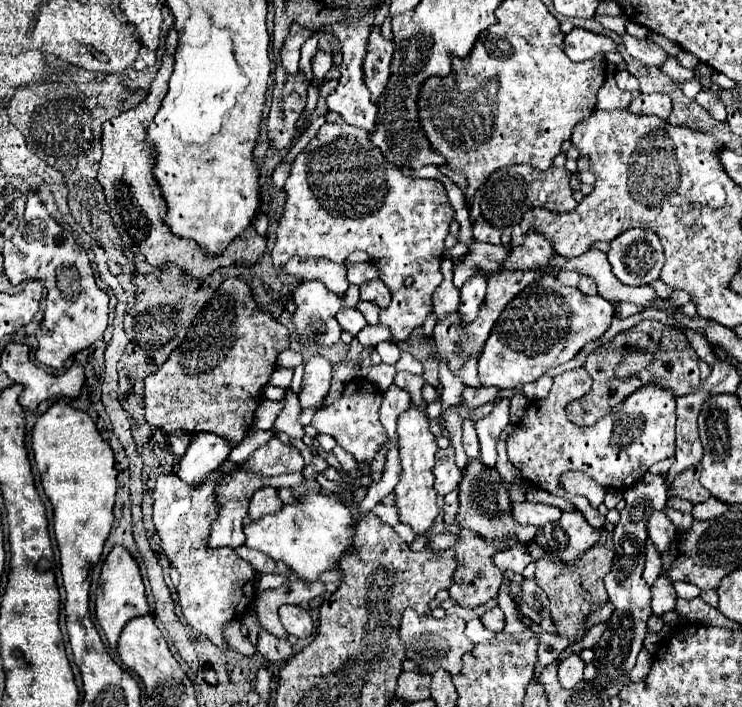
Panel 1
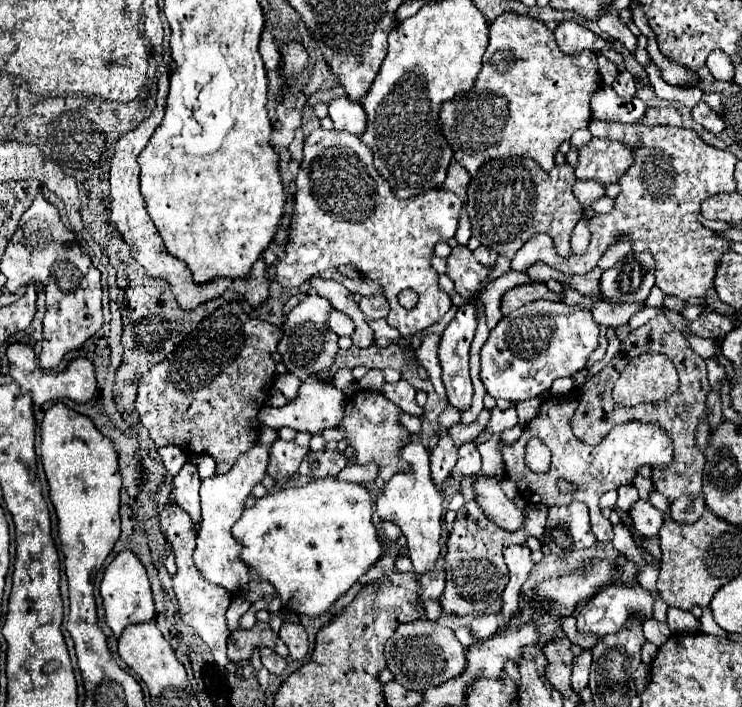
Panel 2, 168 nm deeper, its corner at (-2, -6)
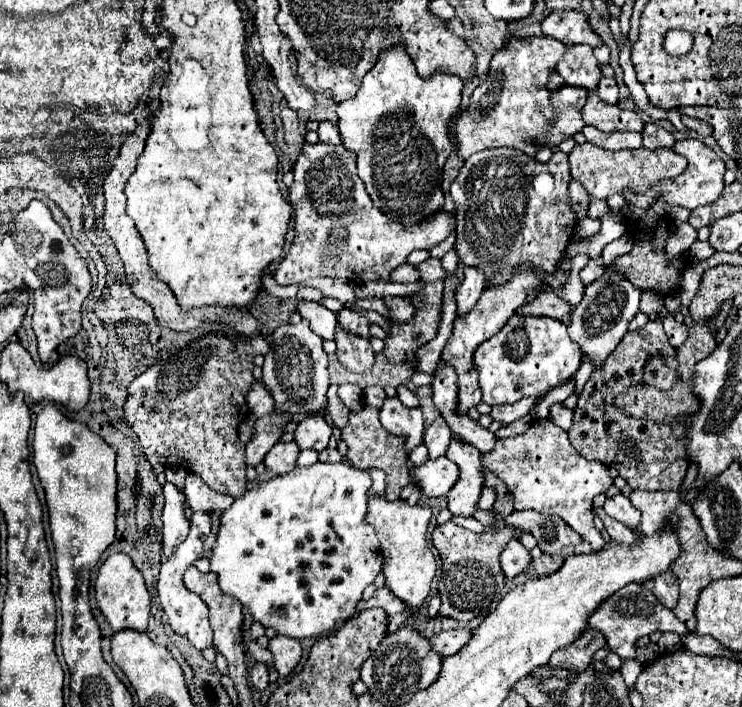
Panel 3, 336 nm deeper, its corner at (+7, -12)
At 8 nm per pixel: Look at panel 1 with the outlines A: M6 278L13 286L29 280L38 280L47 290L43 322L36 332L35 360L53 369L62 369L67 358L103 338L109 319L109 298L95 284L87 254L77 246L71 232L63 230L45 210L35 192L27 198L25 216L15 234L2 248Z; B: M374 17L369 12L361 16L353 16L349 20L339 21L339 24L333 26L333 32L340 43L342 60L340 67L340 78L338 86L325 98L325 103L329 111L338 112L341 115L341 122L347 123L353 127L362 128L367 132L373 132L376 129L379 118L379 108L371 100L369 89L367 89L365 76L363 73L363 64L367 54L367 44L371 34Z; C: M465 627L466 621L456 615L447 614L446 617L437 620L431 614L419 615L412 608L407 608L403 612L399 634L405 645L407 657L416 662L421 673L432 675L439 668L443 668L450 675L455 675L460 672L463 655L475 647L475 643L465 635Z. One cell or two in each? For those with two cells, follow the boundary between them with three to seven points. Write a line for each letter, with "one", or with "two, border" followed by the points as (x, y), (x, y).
A: one
B: one
C: one

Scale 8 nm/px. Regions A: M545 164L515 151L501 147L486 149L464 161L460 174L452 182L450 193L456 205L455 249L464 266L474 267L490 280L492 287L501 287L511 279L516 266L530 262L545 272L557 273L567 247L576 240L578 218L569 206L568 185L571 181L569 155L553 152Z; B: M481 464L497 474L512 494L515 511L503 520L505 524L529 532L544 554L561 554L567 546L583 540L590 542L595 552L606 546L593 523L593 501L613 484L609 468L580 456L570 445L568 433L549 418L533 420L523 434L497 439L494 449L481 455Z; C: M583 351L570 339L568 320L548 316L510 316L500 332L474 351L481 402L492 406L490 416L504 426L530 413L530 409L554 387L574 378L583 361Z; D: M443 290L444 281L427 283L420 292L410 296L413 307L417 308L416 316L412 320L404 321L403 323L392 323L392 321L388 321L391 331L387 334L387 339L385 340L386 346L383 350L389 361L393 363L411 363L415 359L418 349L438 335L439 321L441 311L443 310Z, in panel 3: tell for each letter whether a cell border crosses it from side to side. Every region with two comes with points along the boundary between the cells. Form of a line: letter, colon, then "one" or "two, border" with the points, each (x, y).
A: one
B: two, border (515, 511), (531, 509), (557, 515), (583, 539)
C: two, border (541, 397), (528, 396), (514, 403), (492, 406)
D: one

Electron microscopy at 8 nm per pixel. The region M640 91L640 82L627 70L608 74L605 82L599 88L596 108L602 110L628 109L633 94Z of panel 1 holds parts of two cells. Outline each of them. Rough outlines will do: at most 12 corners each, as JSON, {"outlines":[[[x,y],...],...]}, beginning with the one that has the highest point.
{"outlines":[[[627,70],[614,72],[618,88],[636,94],[640,82]],[[613,74],[599,88],[596,108],[628,109],[633,93],[618,88]]]}

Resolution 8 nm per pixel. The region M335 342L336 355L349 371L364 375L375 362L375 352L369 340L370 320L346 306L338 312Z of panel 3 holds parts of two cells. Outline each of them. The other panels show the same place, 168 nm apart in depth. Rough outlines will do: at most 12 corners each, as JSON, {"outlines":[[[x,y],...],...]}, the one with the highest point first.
{"outlines":[[[346,306],[337,321],[345,331],[369,339],[370,320]],[[338,322],[335,354],[360,375],[375,362],[369,339],[345,331]]]}

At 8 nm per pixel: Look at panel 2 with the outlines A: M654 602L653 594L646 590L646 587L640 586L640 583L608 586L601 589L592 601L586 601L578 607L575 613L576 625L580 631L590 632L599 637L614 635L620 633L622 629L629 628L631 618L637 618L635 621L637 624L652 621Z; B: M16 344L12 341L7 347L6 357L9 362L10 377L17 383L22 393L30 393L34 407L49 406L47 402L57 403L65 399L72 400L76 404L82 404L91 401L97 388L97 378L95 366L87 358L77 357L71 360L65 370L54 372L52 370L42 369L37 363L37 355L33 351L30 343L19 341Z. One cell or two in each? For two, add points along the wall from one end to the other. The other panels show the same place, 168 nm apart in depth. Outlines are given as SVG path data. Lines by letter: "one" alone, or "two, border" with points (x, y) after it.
A: one
B: one

